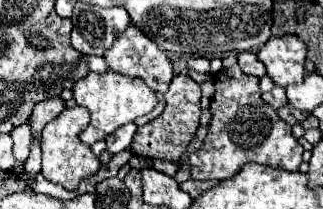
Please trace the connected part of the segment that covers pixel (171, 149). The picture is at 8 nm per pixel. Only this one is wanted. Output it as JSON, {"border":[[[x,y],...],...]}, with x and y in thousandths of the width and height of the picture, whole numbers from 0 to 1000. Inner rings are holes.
{"border":[[[542,359],[523,435],[511,445],[511,483],[517,483],[511,531],[486,569],[474,569],[455,598],[424,617],[412,684],[399,694],[399,722],[430,751],[548,770],[573,732],[598,636],[616,608],[616,550],[622,550],[616,474],[622,474],[616,397],[604,397],[585,359]]]}

